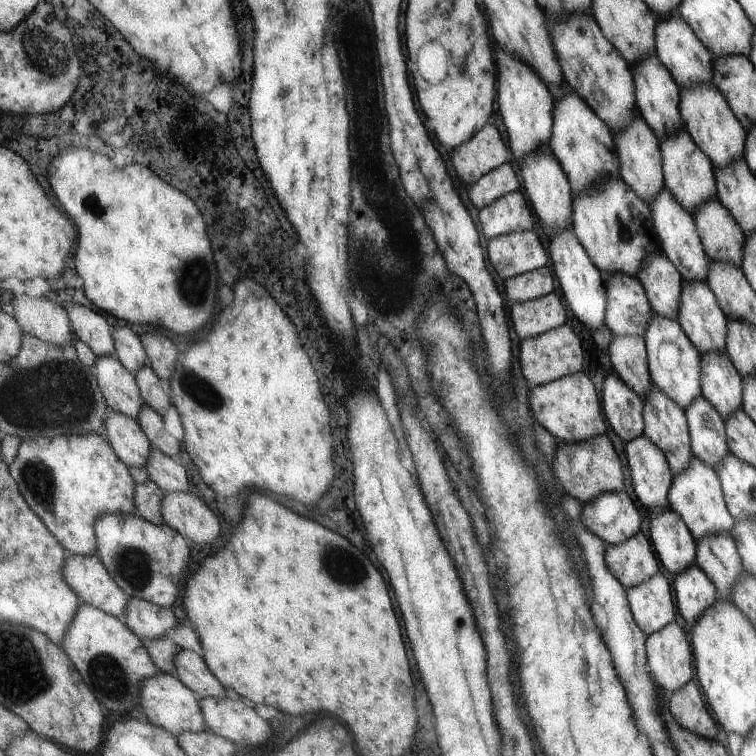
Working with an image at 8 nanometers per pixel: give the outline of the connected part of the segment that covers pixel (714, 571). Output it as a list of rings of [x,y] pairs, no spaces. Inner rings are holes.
[[[721,532],[697,540],[696,564],[717,587],[718,600],[730,601],[734,583],[744,570],[740,551],[731,534]]]

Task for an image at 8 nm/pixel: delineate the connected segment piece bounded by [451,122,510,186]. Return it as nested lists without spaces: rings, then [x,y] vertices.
[[[492,122],[451,152],[455,171],[468,186],[480,181],[486,173],[504,164],[508,158],[510,150]]]

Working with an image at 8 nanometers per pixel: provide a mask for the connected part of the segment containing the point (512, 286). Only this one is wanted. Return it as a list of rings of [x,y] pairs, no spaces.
[[[546,266],[505,279],[506,296],[513,303],[521,303],[545,297],[552,292],[554,276]]]

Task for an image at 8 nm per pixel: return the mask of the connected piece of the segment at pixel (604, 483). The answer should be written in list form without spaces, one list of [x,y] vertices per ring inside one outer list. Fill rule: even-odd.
[[[606,434],[590,437],[586,441],[568,441],[558,444],[558,454],[552,458],[552,468],[562,484],[562,490],[566,494],[572,494],[572,498],[578,498],[580,502],[588,502],[602,493],[624,488],[624,472],[622,462]]]

